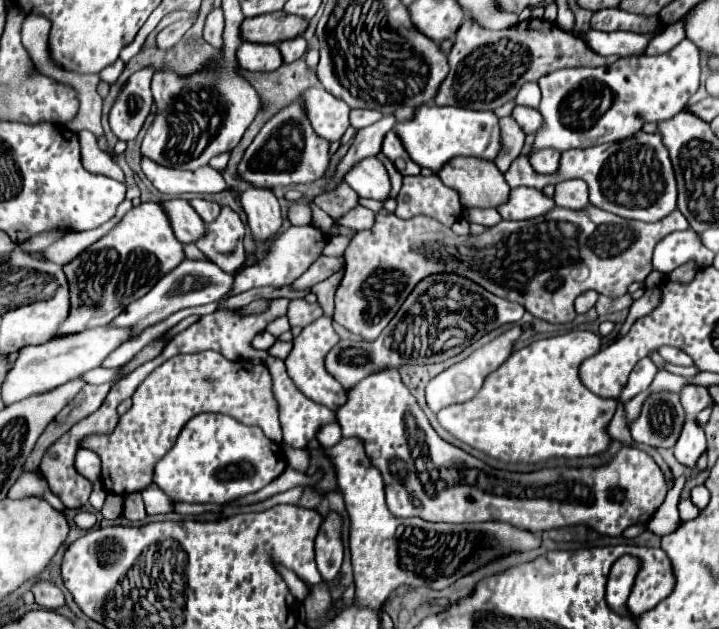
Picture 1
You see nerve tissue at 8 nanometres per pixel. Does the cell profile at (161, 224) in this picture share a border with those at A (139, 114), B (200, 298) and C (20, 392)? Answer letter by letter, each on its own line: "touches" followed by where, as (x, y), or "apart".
A: apart
B: touches (149, 290)
C: touches (81, 331)

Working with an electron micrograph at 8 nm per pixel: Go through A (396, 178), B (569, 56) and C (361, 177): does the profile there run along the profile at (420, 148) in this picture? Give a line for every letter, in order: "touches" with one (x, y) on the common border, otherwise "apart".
A: apart
B: touches (462, 106)
C: apart

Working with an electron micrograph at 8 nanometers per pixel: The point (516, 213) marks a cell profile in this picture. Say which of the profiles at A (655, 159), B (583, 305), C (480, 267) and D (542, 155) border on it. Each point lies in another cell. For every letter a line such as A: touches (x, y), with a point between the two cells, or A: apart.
A: touches (527, 186)
B: apart
C: touches (529, 218)
D: apart

